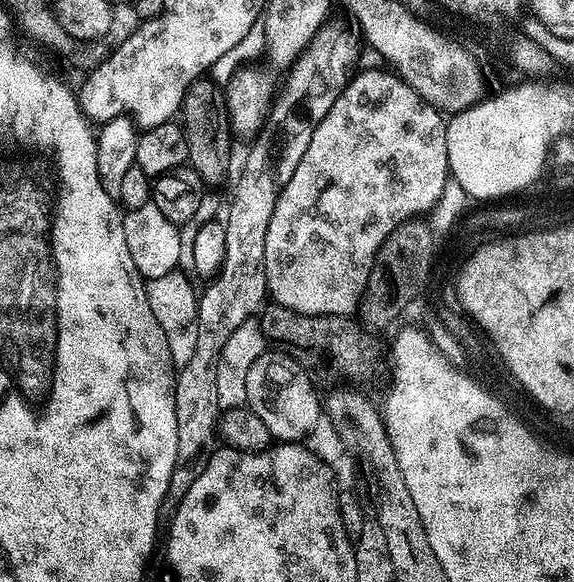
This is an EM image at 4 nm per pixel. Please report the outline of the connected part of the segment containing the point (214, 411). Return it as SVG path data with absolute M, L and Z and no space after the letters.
M335 18L327 19L323 24L322 29L318 31L312 38L312 42L307 46L304 51L298 56L297 60L290 65L288 71L285 73L286 85L281 88L280 91L273 97L273 103L270 105L269 117L268 117L268 130L270 128L270 140L262 140L255 146L254 152L250 152L246 156L246 165L242 168L242 177L238 180L238 185L234 188L234 198L230 202L230 209L227 210L226 216L224 216L224 223L226 225L225 235L225 253L224 260L222 262L221 271L218 272L213 279L209 281L205 286L206 289L201 289L198 298L198 337L196 338L196 351L192 354L192 358L188 358L188 362L182 368L177 369L176 379L174 382L174 393L176 394L176 468L172 474L172 482L168 482L168 497L171 501L177 502L184 498L184 494L188 494L188 489L192 486L192 482L196 482L198 473L204 466L208 466L208 462L212 458L214 449L219 443L220 437L218 435L218 417L220 415L220 409L217 402L217 386L216 386L216 366L218 362L218 356L221 354L222 347L228 342L233 332L237 330L242 323L246 320L257 317L260 309L267 303L268 293L266 290L266 271L264 270L264 234L268 234L268 222L272 222L272 210L276 206L278 201L278 191L282 189L288 182L288 178L292 178L292 173L295 172L296 166L300 166L300 158L304 158L304 150L308 150L308 142L312 142L312 134L316 130L316 126L320 126L320 122L324 122L324 118L328 114L328 110L332 110L332 102L336 102L336 98L340 98L340 94L348 86L351 76L355 75L356 67L354 63L358 60L358 42L360 44L360 36L353 28L345 28L340 21L334 20Z

